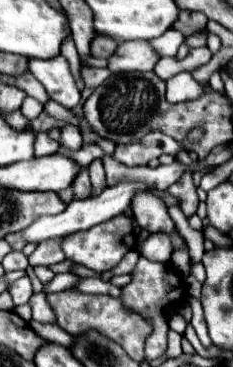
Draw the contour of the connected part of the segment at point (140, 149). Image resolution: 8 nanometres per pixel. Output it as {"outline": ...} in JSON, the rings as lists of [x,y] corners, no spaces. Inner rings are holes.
{"outline":[[[158,131],[144,135],[140,141],[130,145],[116,145],[112,157],[118,159],[124,165],[148,165],[148,161],[158,159],[162,153],[168,153],[176,157],[180,151],[186,149],[186,143],[178,143],[176,139],[170,139],[168,135],[162,135]]]}

